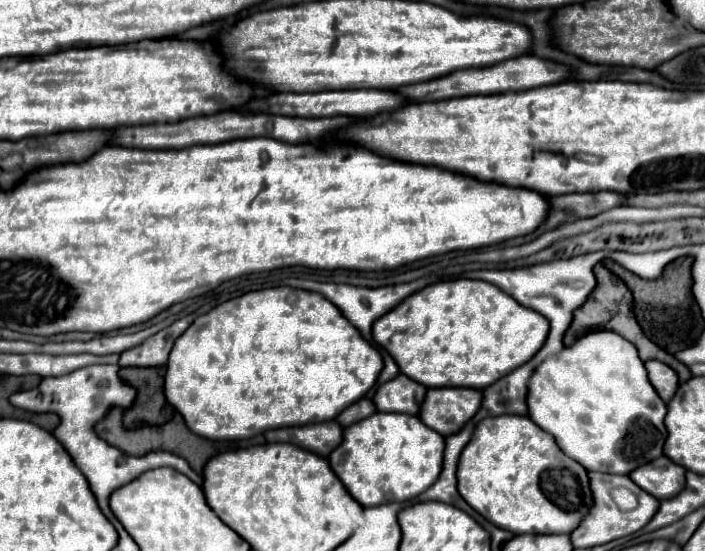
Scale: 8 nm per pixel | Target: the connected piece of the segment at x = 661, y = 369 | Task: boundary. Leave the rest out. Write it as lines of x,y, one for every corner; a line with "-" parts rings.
649,360
649,362
645,362
645,368
647,368
649,380
651,380
651,384
655,386
657,394
661,396
661,400
663,400
663,402
669,402
669,400
675,396
677,388
679,388
679,378
677,378
675,370
669,368
667,364
659,362
659,360

